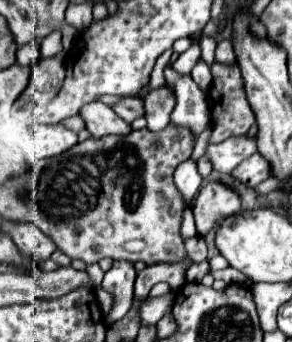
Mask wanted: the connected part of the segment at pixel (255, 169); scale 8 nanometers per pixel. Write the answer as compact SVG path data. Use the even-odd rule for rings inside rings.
M254 153L252 157L248 157L246 161L242 161L234 171L232 171L232 177L240 183L244 183L246 187L254 187L258 183L262 183L264 179L270 177L270 171L268 171L268 163L264 163L264 157Z

